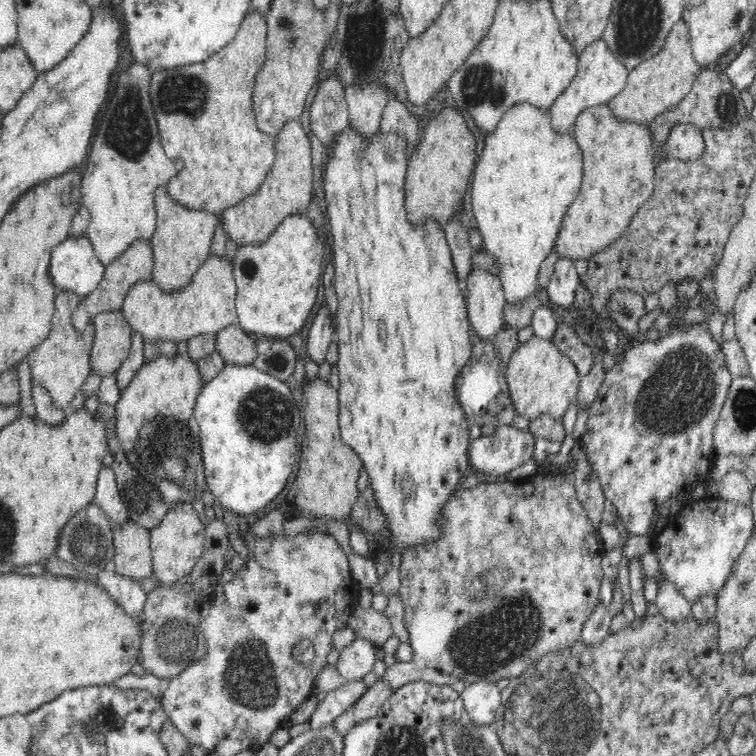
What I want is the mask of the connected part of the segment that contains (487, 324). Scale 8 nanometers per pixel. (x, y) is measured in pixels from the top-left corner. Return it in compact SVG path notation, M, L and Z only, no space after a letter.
M472 268L464 280L468 321L471 332L480 337L480 341L493 340L503 328L504 290L497 275L487 270Z

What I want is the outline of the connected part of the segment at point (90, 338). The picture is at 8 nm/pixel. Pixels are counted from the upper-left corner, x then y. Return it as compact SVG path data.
M61 290L57 292L55 313L48 336L40 345L34 347L32 353L27 357L31 378L48 390L56 409L69 409L70 402L74 400L74 394L80 390L80 386L84 384L91 371L90 354L95 337L94 324L91 322L86 330L81 332L72 325L72 314L81 300L82 298L75 293Z

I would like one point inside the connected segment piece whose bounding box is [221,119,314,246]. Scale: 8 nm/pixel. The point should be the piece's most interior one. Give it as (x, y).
(287, 189)

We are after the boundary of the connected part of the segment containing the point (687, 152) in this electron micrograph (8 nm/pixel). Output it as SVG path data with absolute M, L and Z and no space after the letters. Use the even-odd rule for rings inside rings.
M680 122L668 134L668 140L655 145L655 152L661 159L672 158L693 161L705 149L703 131L693 124Z

